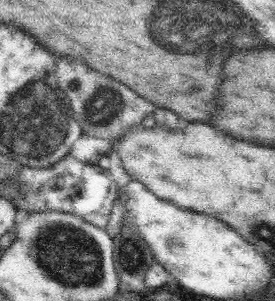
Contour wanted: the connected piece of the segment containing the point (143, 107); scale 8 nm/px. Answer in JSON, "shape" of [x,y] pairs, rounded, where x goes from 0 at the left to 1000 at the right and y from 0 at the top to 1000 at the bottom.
{"shape":[[[215,193],[204,216],[204,259],[222,299],[251,319],[265,382],[291,409],[302,442],[382,465],[404,495],[418,495],[418,478],[433,475],[440,452],[473,432],[473,422],[513,415],[520,389],[556,375],[564,362],[549,336],[505,322],[476,292],[404,252],[338,239],[338,226],[302,203]]]}

